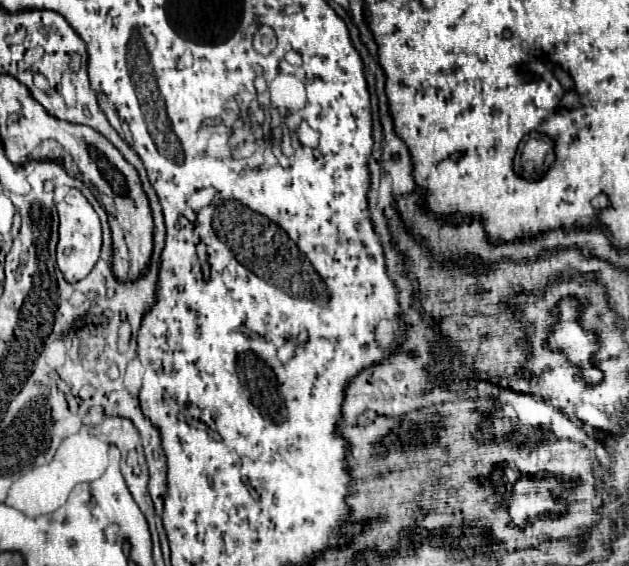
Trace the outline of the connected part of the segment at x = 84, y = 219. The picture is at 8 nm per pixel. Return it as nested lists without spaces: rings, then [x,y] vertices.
[[[71,188],[69,194],[61,204],[57,204],[59,212],[59,240],[57,240],[57,266],[63,272],[63,278],[67,282],[79,282],[85,278],[91,268],[95,266],[101,250],[101,224],[99,216],[95,214],[93,206],[87,202],[87,198],[77,190]]]

